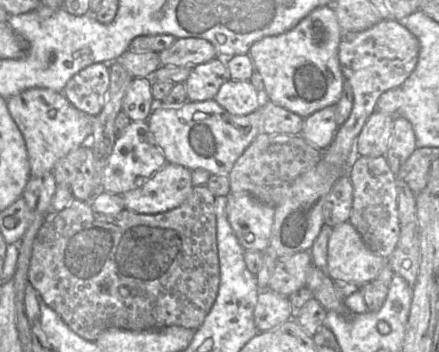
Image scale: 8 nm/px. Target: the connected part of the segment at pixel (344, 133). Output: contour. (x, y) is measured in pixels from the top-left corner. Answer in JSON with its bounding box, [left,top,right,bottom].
[323,19,420,165]

